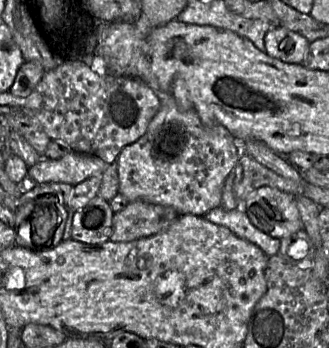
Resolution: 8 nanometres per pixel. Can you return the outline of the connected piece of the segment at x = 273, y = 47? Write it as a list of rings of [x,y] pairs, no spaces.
[[[277,26],[265,36],[265,52],[273,58],[289,64],[302,64],[309,42],[300,32]]]

